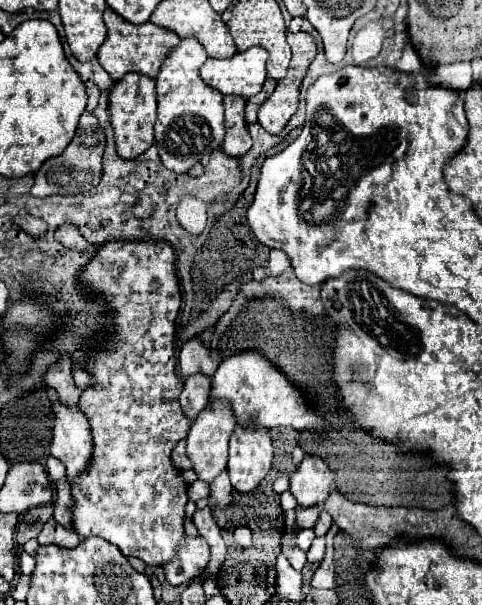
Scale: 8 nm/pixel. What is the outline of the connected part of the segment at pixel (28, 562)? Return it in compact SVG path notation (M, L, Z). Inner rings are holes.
M25 551L19 555L20 572L24 575L31 575L35 569L36 561L32 556L29 556Z

